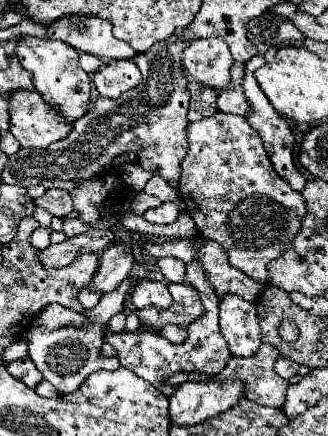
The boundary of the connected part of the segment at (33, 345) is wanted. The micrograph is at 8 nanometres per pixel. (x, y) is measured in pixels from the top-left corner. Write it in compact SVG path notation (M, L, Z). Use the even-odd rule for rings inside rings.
M123 281L119 285L119 289L115 289L115 293L107 293L101 295L101 303L97 309L85 311L91 317L91 325L89 327L63 327L57 331L47 331L41 327L31 327L31 331L27 333L29 339L29 357L33 359L33 363L37 365L37 369L43 373L43 377L55 385L55 389L61 395L73 393L75 389L81 387L81 383L99 369L117 369L119 367L119 359L117 357L103 357L101 355L101 345L103 345L103 337L101 337L101 327L107 325L107 321L119 313L123 309L123 301L127 295L127 289L131 287L129 281Z

